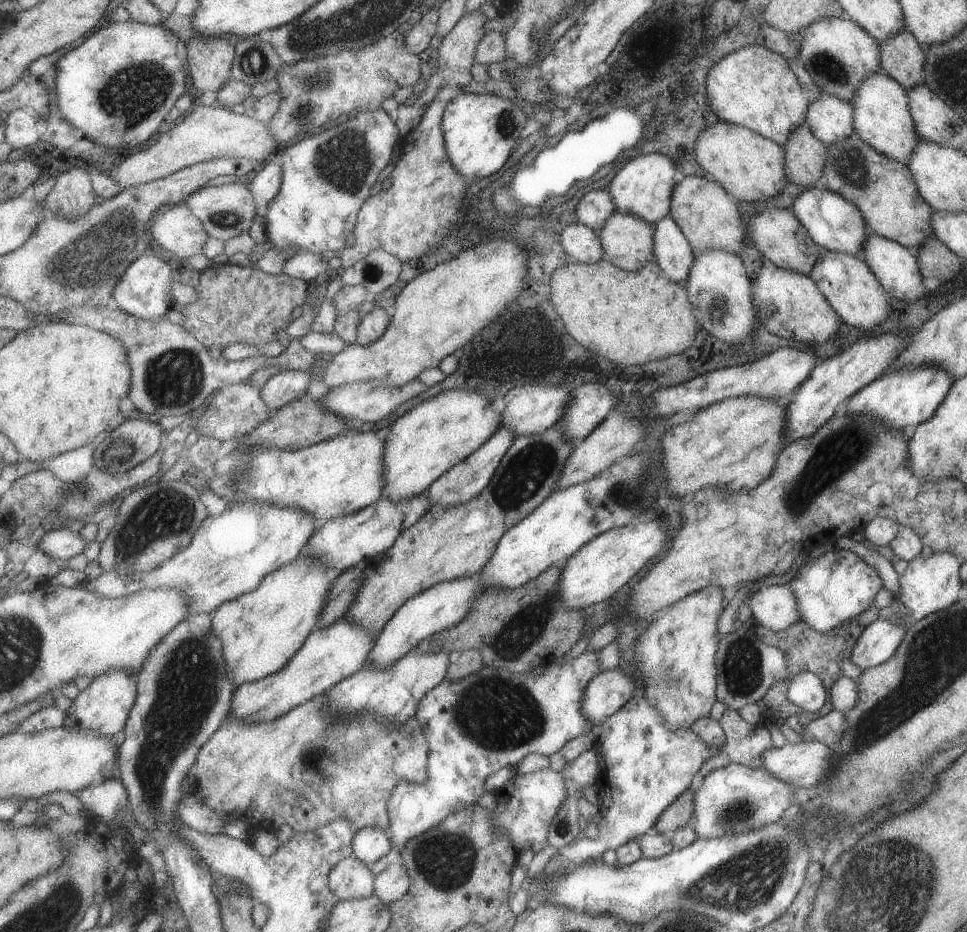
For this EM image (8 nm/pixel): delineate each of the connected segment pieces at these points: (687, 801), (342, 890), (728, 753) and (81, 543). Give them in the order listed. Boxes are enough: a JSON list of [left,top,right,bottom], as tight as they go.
[[652,787,692,835],[330,854,376,901],[700,708,770,777],[40,527,88,561]]

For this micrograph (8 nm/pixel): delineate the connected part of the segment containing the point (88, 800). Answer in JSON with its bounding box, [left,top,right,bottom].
[77,777,130,834]

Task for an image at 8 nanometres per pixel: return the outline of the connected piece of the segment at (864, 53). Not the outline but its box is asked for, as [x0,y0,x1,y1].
[798,16,881,103]

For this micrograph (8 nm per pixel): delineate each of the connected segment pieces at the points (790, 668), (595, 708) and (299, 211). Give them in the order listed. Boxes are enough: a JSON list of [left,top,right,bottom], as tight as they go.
[[754,618,865,694],[583,668,634,726],[265,110,401,254]]

